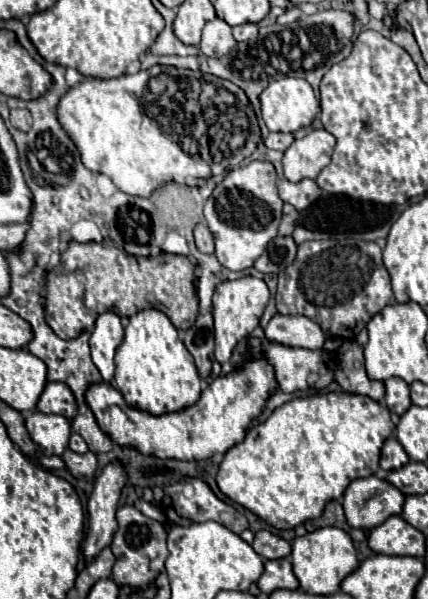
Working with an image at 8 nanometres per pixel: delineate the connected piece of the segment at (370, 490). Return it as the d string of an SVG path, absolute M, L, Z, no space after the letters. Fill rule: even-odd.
M376 476L356 478L344 492L344 512L352 528L372 530L386 522L386 518L402 514L406 496L388 480Z

